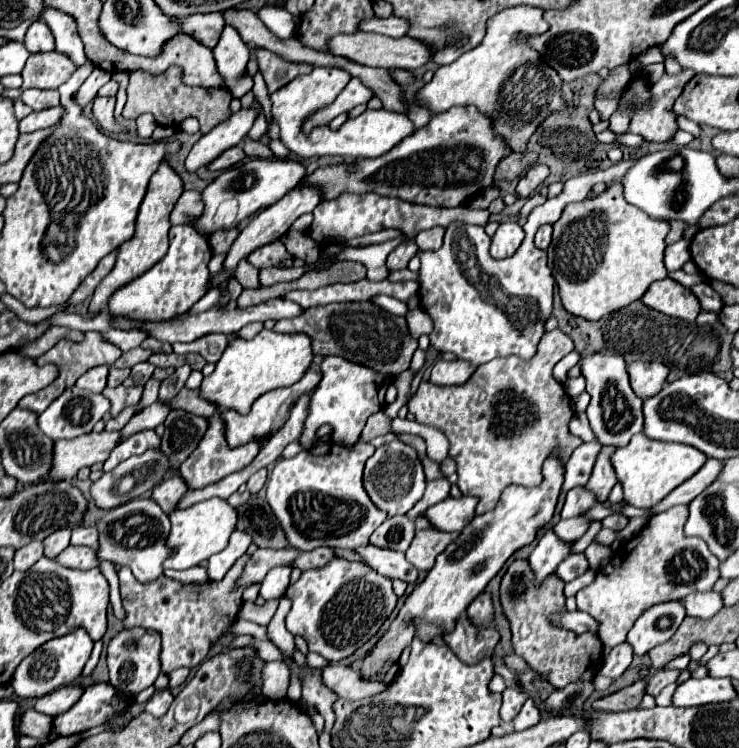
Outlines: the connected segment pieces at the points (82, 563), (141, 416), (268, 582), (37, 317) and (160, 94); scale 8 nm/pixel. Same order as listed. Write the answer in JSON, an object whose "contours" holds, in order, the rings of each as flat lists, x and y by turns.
{"contours":[[[67,546,55,560,65,568,77,568,77,570,99,568,99,560,95,558,95,552,87,546]],[[155,402,151,406,143,409,123,427,123,440,143,429,155,429,165,421,171,412,171,408,160,402]],[[282,566,276,567,261,580,261,588,259,588,259,596,265,600,273,600,273,598,281,598,289,586,289,574,292,567]],[[5,294,3,298,1,298,1,302,5,302,7,306,9,306,9,310,13,310,21,320,25,320,25,322,29,322,29,324,33,324,33,322,43,322,45,318,49,318,49,316,53,316,53,314,58,312,63,312,67,308,67,302,62,304,53,305,47,308,27,308,27,306,23,306,17,298,13,298,13,296,9,296,9,294]],[[135,70,129,76,127,86,127,104,123,108,125,120,135,120,141,114,149,112,155,116,157,124,161,126,179,126,185,118,197,118,201,124,201,132,207,134,211,128,221,124,231,116,229,110,231,96,225,92,225,88,193,88,183,84,183,80,173,80,173,72,163,72,157,76,151,76,147,72]]]}

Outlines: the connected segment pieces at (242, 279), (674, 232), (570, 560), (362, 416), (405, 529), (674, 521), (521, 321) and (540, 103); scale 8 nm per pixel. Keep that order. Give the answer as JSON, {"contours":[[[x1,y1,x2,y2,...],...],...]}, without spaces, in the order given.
{"contours":[[[245,258,240,261,234,277,244,289,255,289,261,286,259,282,259,272]],[[669,220,669,226,671,226,671,230,669,230,665,242,677,242,677,240,681,240,685,226,679,220]],[[573,554,573,556,567,556,563,562,559,562,559,566,555,568,555,576,561,578,563,582,571,582,575,580,577,576,581,576,583,572,587,572,589,568,589,562,583,554]],[[327,356,319,364,323,380,319,382,319,388,313,390,309,396,309,414,303,422,303,432,299,436,299,444,303,450,309,450,317,442,317,428,323,424,333,426,333,442,343,446,353,446,359,440,359,434,367,422,367,418,379,410,383,410,385,402,383,396,387,392,387,386,391,384,389,376,377,376,375,372,369,372,369,368,361,368,359,364,349,364,347,360,341,360,339,356]],[[395,516,385,520,373,534,371,544,377,548,405,552,415,536,415,522,409,516]],[[673,506,667,512,661,512,653,516,647,526,627,540,621,550,617,550,607,566,599,568,595,580,585,586,583,590,577,592,577,608,593,616,599,624,597,636,603,640,605,646,613,648,621,642,625,642,625,636,629,628,635,624,635,620,651,606,661,604,661,602,671,602,671,600,683,600,691,592,709,592,713,584,719,580,719,560,713,556,707,548,707,544,697,538,697,536,685,536,683,526,687,520,687,506]],[[577,174,565,182,565,190,559,196,549,198,545,204,537,206,527,216,527,222,523,224,525,237,519,247,519,252,515,252,513,258,505,258,505,260,491,258,491,254,489,254,491,240,485,234,483,226,463,224,463,222,451,222,447,226,445,240,443,240,443,246,439,250,434,252,418,251,417,255,421,261,421,270,419,270,419,274,421,274,421,280,419,280,421,308,435,322,435,328,433,328,429,338,431,338,431,344,439,352,453,352,461,360,471,362,473,366,481,366,481,364,491,362,493,358,511,356,511,354,527,360,529,356,533,356,533,352,537,352,537,344,545,332,545,328,543,328,545,320,551,316,555,280,553,280,551,270,547,266,547,252,535,248,534,236,543,224,555,224,555,220,561,216,563,208,571,202,583,200,579,196,583,196,583,194,587,196,595,184,597,184,595,174]],[[515,6,507,12,499,12,487,22,483,42,449,66,441,66,433,80,419,90,417,100,425,102,431,114,445,112,451,106,475,104,493,120,495,132,507,140,509,150,523,152,541,120,545,120,549,112,555,112,555,108,563,108,561,78,527,42,527,38,547,30,549,24,543,20,543,8]]]}

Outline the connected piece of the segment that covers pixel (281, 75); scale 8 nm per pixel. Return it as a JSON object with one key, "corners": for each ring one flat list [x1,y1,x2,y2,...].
{"corners":[[255,48,253,50,259,62,259,70,267,82,267,90,269,94,273,94,275,90,283,88,289,80,293,80,299,74,309,74,313,70,311,64,295,64,295,62,287,62,281,56,263,50,263,48]]}

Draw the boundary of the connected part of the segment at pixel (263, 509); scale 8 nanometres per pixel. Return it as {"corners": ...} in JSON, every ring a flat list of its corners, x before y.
{"corners":[[251,496,243,506,237,508,237,530,239,524,247,524,247,532,253,538,253,544,257,544,259,548,287,548,289,542,285,538,285,534,281,532,281,526,275,518,275,514,271,512,267,500,263,500,263,504,255,502,255,500,263,500,261,496]]}

